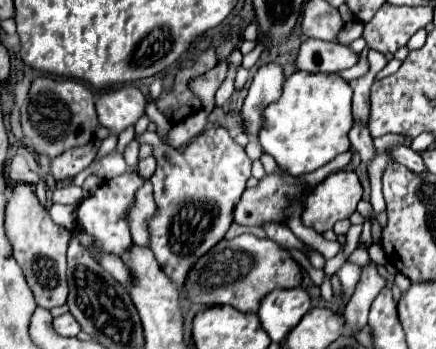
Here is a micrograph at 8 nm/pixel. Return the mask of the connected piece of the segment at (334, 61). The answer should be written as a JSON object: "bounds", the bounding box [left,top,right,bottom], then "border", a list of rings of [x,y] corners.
{"bounds":[296,39,358,73],"border":[[[306,39],[300,47],[296,69],[334,73],[334,71],[350,69],[356,63],[358,63],[358,55],[350,47],[330,41],[320,41],[320,39]]]}

